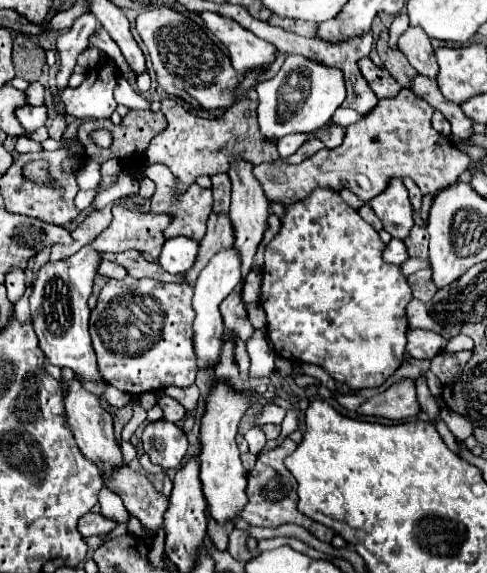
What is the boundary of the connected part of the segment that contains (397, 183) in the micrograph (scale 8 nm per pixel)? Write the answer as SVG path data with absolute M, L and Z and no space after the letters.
M392 179L380 195L370 201L370 207L378 215L384 225L384 231L392 235L392 239L406 239L414 225L412 205L408 201L408 191L400 179Z

